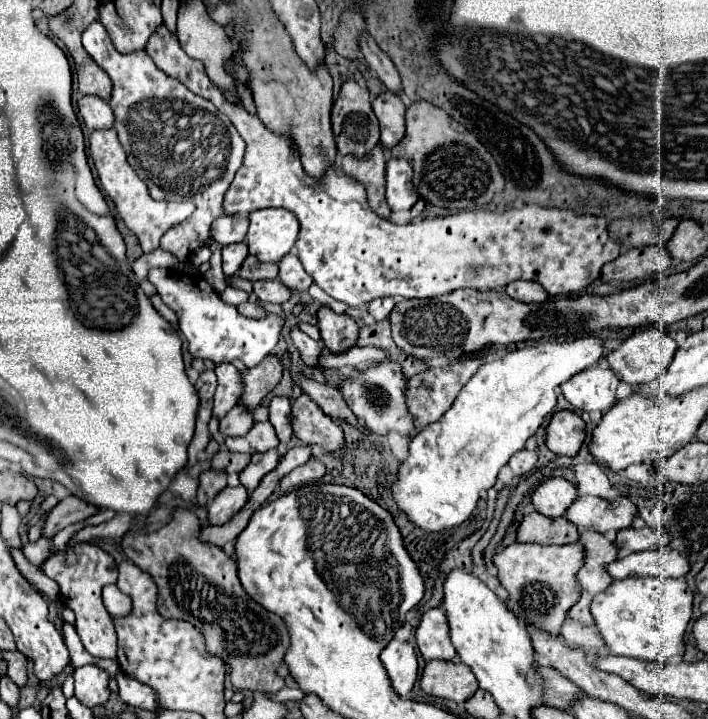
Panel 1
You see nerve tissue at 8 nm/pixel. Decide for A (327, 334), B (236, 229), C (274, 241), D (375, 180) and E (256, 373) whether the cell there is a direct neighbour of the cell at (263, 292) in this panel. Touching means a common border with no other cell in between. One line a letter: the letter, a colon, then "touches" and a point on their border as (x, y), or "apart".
A: apart
B: apart
C: apart
D: apart
E: apart

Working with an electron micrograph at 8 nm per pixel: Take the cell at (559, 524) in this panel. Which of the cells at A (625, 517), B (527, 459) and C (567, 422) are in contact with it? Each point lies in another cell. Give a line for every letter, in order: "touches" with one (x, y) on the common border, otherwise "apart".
A: touches (572, 523)
B: apart
C: apart

